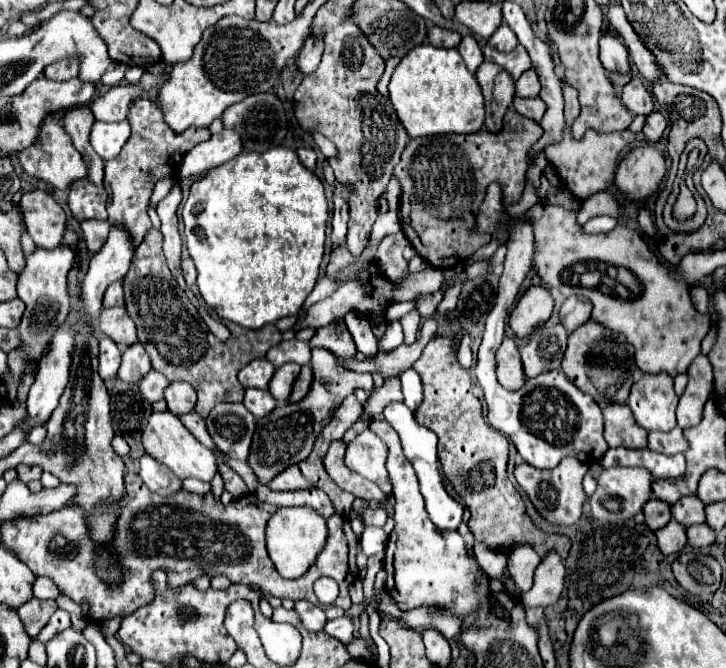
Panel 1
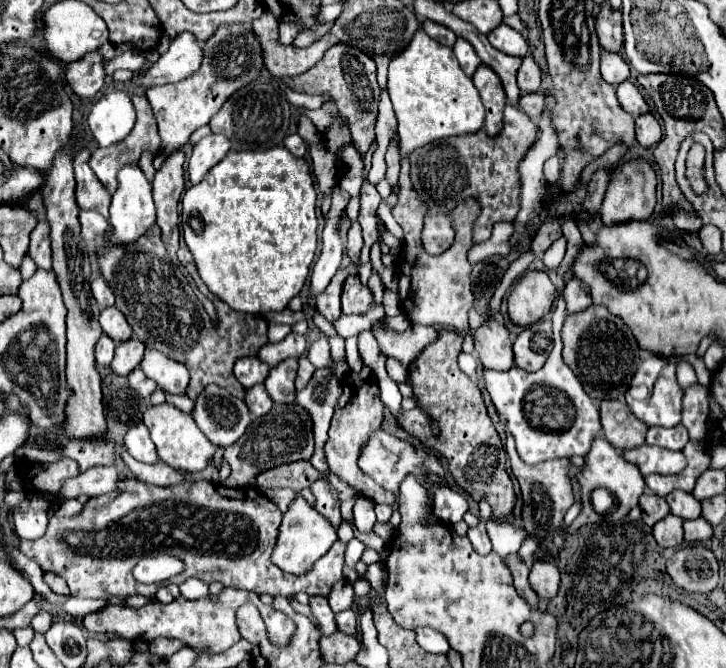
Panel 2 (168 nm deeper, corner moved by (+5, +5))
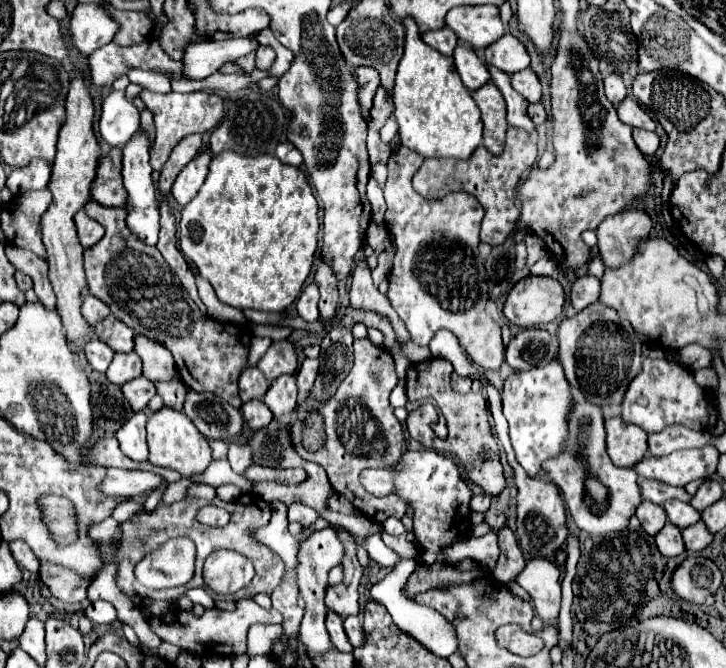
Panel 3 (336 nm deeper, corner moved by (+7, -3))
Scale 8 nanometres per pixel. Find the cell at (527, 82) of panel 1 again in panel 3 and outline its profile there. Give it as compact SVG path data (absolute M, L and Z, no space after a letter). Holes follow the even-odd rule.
M528 67L528 69L522 69L518 73L512 73L510 75L510 81L512 81L512 87L530 103L538 103L542 93L540 93L540 81L536 77L536 73Z

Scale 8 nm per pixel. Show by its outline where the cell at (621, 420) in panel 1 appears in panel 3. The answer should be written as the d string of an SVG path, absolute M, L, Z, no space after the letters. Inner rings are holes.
M620 417L606 419L606 443L608 455L618 467L634 467L648 453L648 443L644 439L644 429L638 425L628 425Z

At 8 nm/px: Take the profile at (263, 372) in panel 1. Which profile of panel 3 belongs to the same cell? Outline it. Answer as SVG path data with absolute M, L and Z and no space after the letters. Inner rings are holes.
M244 369L240 379L238 379L238 385L240 385L240 399L246 403L250 399L262 399L264 393L268 391L268 381L266 377L260 373L260 369Z

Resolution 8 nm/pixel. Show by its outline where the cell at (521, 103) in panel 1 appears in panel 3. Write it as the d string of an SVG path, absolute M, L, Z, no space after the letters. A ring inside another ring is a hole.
M532 103L530 107L528 107L528 115L530 115L530 119L536 123L536 125L542 125L542 123L546 123L546 111L544 111L544 107L540 105L540 103Z

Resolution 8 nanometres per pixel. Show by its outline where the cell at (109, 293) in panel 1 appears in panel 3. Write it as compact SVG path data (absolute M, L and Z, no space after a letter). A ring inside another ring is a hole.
M88 295L88 297L84 299L84 303L82 303L82 317L86 319L86 323L88 323L90 327L94 327L98 321L106 319L108 315L110 315L110 309L108 309L108 305L104 305L100 299L96 299L96 297L92 297L92 295Z

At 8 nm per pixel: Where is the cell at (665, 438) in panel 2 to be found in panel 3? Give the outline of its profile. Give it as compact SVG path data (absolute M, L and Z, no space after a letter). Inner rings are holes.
M670 425L660 433L652 433L648 437L648 453L652 457L664 457L678 449L690 449L690 447L704 447L710 443L708 431L694 431L684 425Z

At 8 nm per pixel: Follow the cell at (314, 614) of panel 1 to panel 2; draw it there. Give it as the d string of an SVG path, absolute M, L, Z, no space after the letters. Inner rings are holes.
M310 597L310 609L312 609L312 615L316 617L316 621L320 625L322 635L330 635L336 631L334 613L330 611L328 601L324 597Z

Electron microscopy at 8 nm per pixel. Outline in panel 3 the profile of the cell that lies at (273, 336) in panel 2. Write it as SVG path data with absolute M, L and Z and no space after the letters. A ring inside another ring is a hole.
M252 337L250 341L250 355L246 367L256 367L256 363L262 359L262 355L268 351L272 339L270 337Z

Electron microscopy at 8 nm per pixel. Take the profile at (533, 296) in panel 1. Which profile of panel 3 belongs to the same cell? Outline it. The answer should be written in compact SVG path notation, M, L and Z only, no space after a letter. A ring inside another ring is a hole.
M528 275L512 287L504 315L518 327L538 327L554 321L562 313L564 301L566 293L558 279Z

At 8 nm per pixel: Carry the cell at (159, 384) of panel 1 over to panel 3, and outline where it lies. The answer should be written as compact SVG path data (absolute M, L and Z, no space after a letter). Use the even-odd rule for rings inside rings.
M138 377L134 381L124 383L122 393L128 399L132 411L138 411L138 409L144 409L148 405L148 401L156 395L156 387L146 377Z

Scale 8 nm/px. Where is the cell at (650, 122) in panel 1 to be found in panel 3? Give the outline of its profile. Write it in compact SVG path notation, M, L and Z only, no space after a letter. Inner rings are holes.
M634 129L634 141L638 145L638 149L644 153L644 155L654 155L658 145L660 145L660 139L656 133L650 133L650 131L644 131L644 129Z

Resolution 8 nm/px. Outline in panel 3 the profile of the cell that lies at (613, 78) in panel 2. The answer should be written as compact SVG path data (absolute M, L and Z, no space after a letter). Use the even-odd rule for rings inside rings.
M608 75L608 77L604 79L604 93L606 93L606 97L608 97L608 101L610 101L612 105L622 103L624 97L628 95L622 77L616 77L616 75Z

